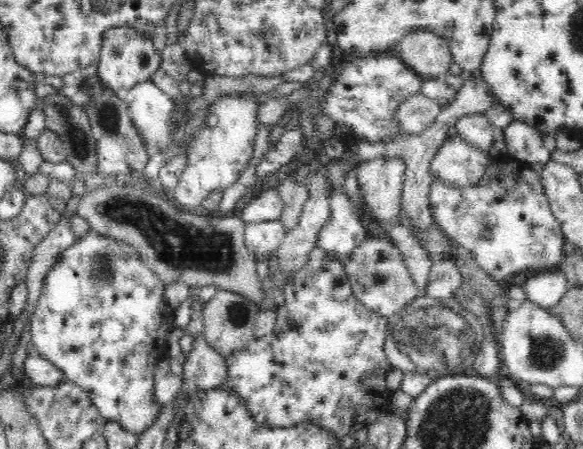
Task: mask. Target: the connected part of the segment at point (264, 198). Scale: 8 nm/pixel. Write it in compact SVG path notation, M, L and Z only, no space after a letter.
M274 188L262 190L257 197L250 199L240 213L245 223L261 221L281 221L284 202Z

